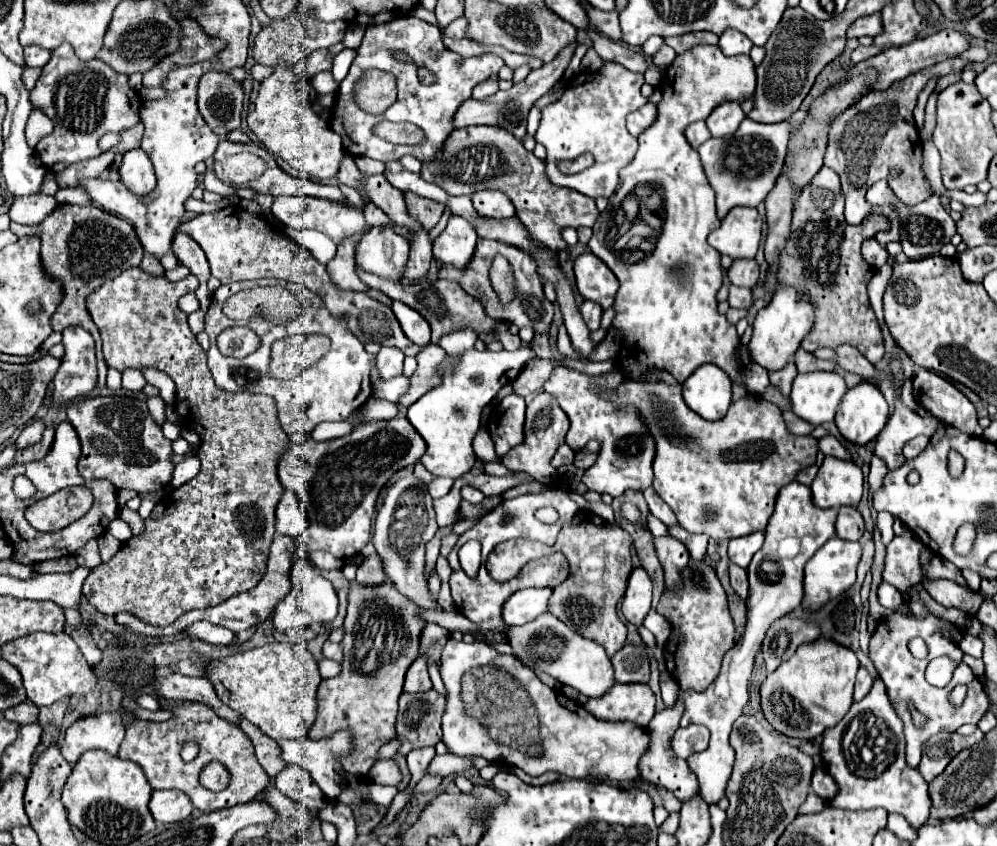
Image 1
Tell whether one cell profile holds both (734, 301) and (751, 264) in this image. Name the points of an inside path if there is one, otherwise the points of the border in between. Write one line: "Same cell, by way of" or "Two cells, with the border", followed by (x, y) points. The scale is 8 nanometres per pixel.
Two cells, with the border (729, 284), (736, 285), (737, 287), (744, 287), (755, 290)

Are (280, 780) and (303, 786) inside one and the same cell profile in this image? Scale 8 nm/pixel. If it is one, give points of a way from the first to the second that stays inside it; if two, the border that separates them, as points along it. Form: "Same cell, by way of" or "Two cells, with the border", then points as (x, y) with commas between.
Same cell, by way of (301, 776)

